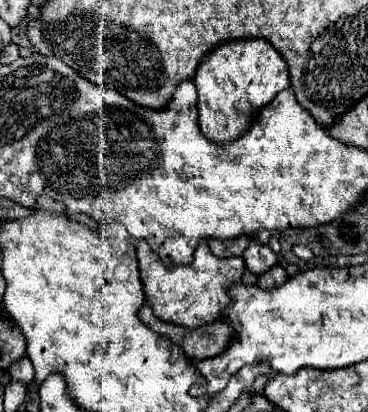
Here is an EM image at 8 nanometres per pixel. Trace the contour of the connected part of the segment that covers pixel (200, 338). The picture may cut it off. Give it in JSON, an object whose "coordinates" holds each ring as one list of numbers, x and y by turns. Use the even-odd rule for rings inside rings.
{"coordinates":[[145,302,139,310,141,322,151,328,153,332,169,338,173,344,177,344,189,358,203,360,203,358,213,358,221,354,233,332,231,326,225,320,219,320,217,324,205,324,205,328,177,328,175,324,165,324,163,320,157,320,153,316,153,310]]}

